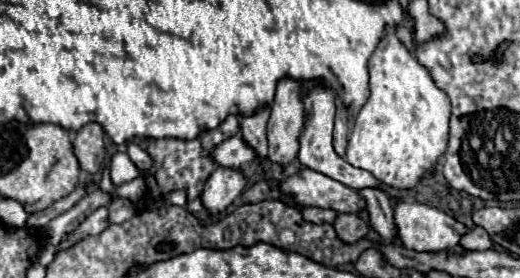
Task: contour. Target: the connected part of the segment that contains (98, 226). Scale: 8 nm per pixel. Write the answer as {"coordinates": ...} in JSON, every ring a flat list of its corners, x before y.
{"coordinates":[[100,207,96,209,86,221,76,229,76,237,88,237,88,235,98,235,108,227,108,209]]}

